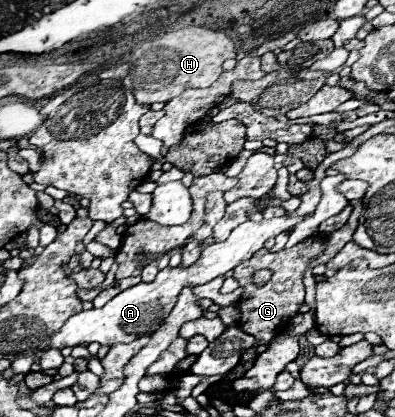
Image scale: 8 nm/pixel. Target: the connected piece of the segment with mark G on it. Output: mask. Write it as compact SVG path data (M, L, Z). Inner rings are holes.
M352 202L354 210L348 218L348 222L340 228L334 230L330 234L320 234L320 236L310 236L304 242L292 246L292 248L284 248L280 252L270 252L268 248L262 248L254 253L254 256L246 262L234 268L234 278L238 280L238 284L242 286L242 298L240 298L240 328L248 334L252 334L254 338L258 338L258 344L268 344L276 334L280 334L280 330L284 330L290 324L290 318L298 314L298 308L304 304L304 272L308 268L314 268L318 264L326 264L330 260L330 256L326 252L338 252L340 248L344 248L350 240L352 234L358 226L358 218L362 212L362 202ZM260 268L270 268L274 272L272 280L264 286L254 286L252 282L252 272L260 270Z

